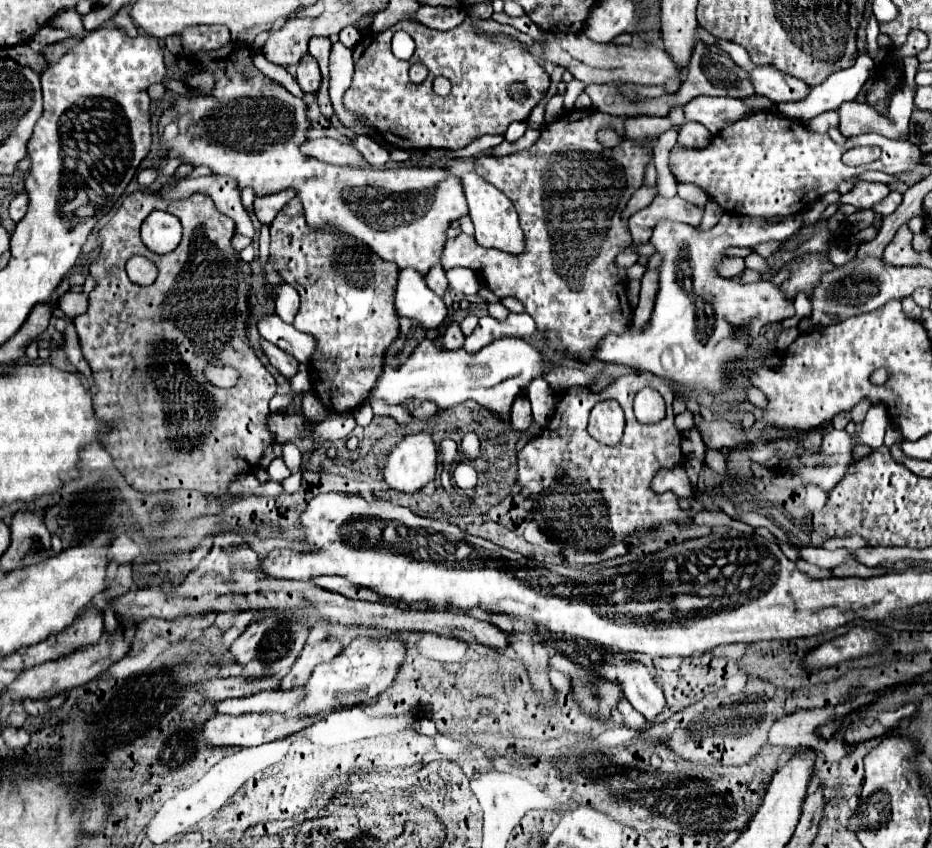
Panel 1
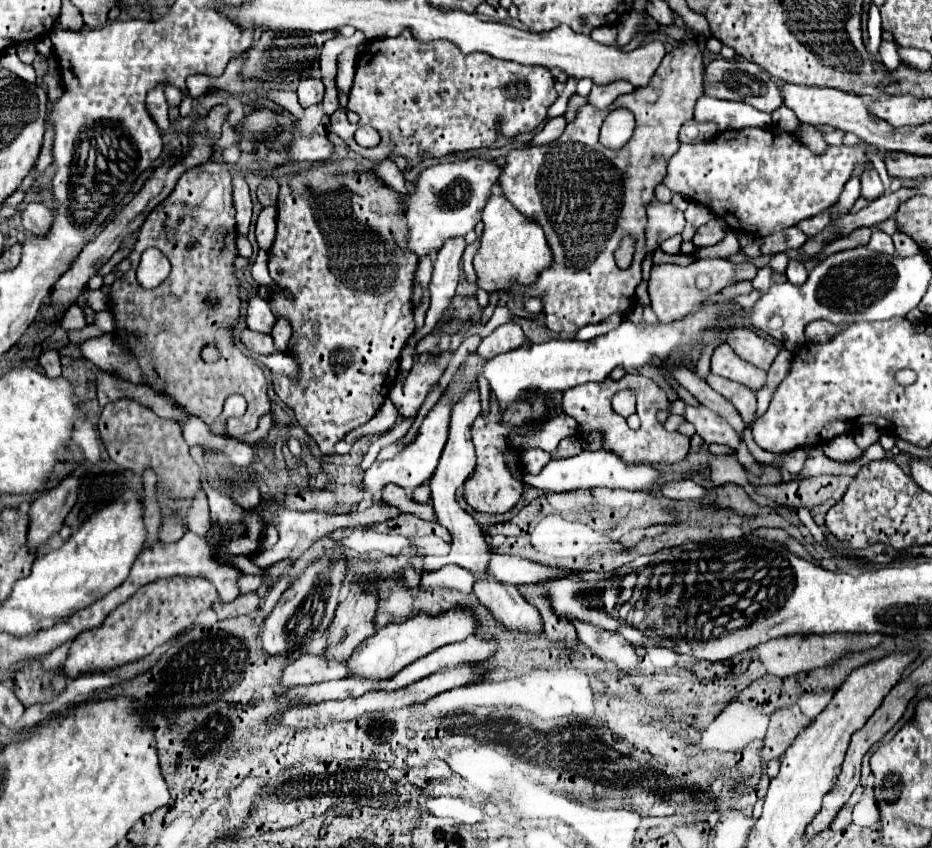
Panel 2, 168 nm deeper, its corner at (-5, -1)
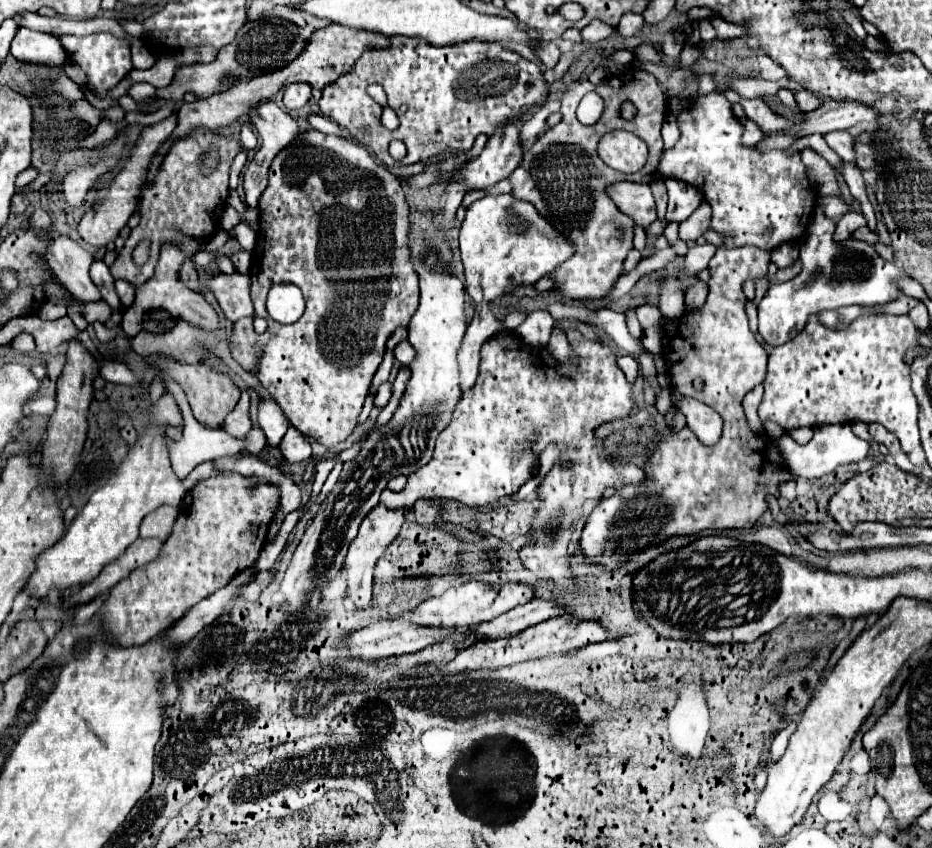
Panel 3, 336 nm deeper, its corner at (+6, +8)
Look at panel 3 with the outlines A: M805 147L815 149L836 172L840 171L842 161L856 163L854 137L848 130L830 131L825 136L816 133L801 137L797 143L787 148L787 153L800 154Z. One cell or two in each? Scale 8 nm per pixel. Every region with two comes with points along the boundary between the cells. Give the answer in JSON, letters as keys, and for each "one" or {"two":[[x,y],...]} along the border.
{"A":{"two":[[824,136],[823,138],[826,143],[843,160]]}}

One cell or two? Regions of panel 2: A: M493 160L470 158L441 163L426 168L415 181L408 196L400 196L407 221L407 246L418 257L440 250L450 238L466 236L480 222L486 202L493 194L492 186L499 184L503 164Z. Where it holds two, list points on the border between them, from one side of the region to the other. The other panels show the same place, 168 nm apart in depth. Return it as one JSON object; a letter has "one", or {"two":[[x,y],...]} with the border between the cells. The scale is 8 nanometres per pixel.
{"A":"one"}

